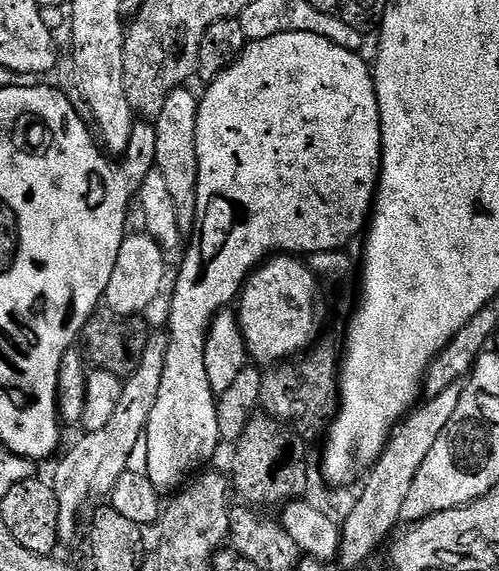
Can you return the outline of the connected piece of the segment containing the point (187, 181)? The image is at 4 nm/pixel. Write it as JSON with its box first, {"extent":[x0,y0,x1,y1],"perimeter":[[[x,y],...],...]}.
{"extent":[153,88,199,232],"perimeter":[[[187,88],[171,91],[163,100],[163,110],[153,123],[156,134],[155,167],[163,174],[172,198],[178,229],[186,232],[195,221],[198,212],[196,188],[198,187],[198,157],[196,156],[196,116],[199,99]]]}

